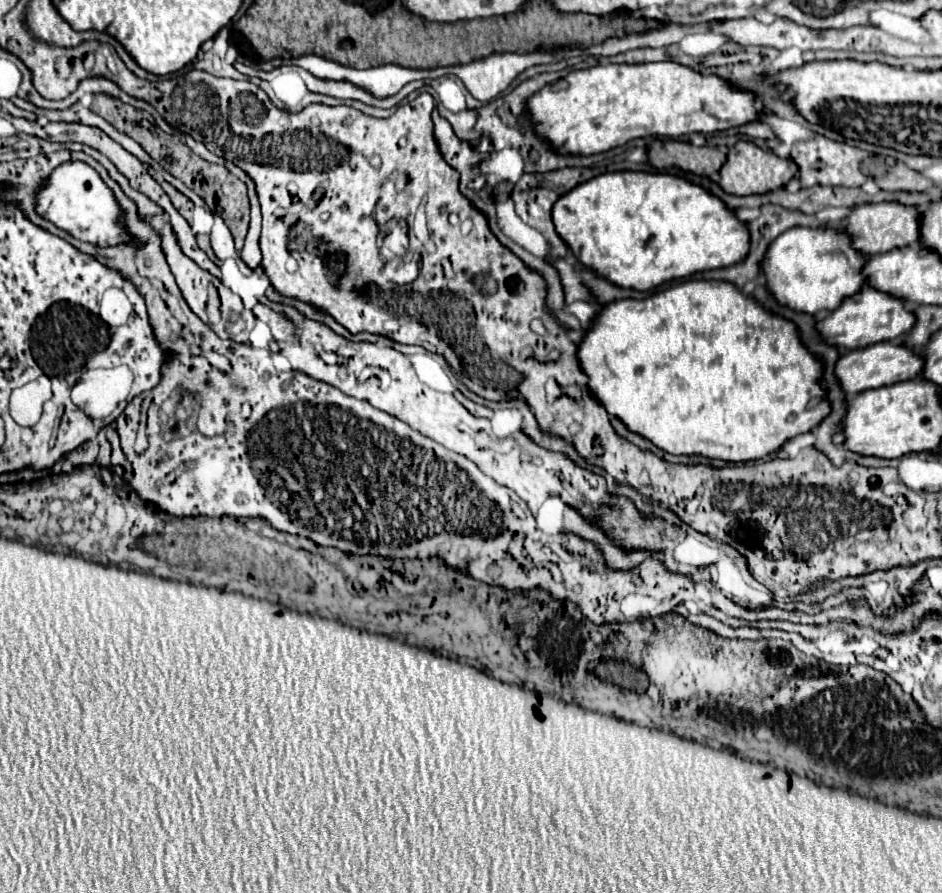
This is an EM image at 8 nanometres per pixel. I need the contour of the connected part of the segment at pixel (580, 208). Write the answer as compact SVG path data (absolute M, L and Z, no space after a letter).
M611 172L595 176L559 196L553 204L551 218L555 232L585 268L615 286L639 292L655 288L665 280L669 282L695 272L737 264L743 260L743 252L747 252L747 232L743 232L743 222L735 218L735 212L727 212L727 208L723 208L715 196L703 192L703 188L671 174Z

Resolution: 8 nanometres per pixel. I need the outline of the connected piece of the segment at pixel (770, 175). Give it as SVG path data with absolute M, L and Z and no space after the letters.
M739 140L727 154L727 162L721 166L719 174L719 186L727 192L727 194L735 194L735 196L749 196L749 194L765 194L777 188L783 188L783 184L787 184L795 174L799 172L799 168L795 168L793 160L785 160L779 156L773 156L771 152L761 150L759 146L755 146L753 142L743 142Z

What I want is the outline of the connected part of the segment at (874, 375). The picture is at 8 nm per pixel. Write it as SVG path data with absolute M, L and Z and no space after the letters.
M877 342L867 348L859 348L859 350L851 350L847 354L841 354L835 364L833 374L845 394L859 394L863 390L911 380L911 378L919 376L921 370L923 370L923 358L917 352L903 348L899 344L893 344L893 342Z

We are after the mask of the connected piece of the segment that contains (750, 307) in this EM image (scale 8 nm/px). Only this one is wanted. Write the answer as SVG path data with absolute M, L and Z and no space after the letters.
M689 280L677 286L671 286L667 290L655 292L649 298L641 298L641 300L629 298L629 300L617 300L617 302L601 306L599 314L591 320L591 326L579 340L575 356L579 360L581 372L589 378L591 396L599 404L603 404L607 414L621 420L627 426L627 430L651 440L657 448L669 454L685 454L685 456L699 454L699 456L705 456L711 460L723 460L723 462L759 460L773 454L789 438L815 428L815 424L819 424L819 420L823 420L823 416L827 416L827 412L831 410L829 402L825 400L825 392L817 384L823 372L823 364L815 360L815 356L807 352L807 348L801 344L797 336L797 328L791 322L763 310L759 302L741 294L737 288L731 288L731 284L723 284L717 280Z

